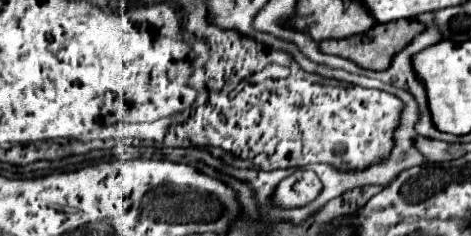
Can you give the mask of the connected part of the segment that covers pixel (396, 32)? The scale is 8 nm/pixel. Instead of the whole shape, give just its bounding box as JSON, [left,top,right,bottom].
[320,19,424,71]

